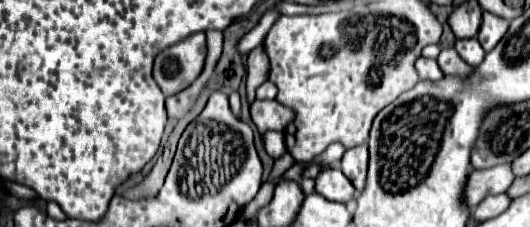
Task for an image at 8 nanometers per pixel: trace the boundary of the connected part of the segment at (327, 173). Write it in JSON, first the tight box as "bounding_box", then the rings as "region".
{"bounding_box":[315,168,353,202],"region":[[[325,168],[317,178],[315,178],[315,192],[323,194],[327,200],[333,202],[349,202],[353,198],[353,184],[343,176],[341,170],[335,168]]]}

